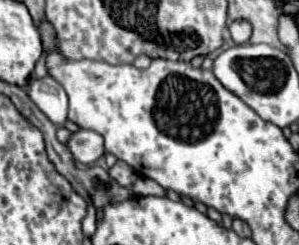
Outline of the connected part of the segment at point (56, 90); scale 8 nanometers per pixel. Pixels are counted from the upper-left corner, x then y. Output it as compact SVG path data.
M44 76L44 78L32 78L30 86L28 86L28 96L32 98L32 102L56 124L62 126L66 122L66 112L68 112L68 98L66 92L62 90L62 86L52 78L52 76Z

